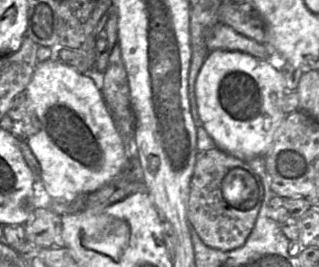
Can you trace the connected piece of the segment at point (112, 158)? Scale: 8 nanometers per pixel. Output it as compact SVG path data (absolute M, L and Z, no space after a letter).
M61 60L38 62L33 77L25 89L26 114L21 121L23 137L41 167L41 182L51 199L71 203L81 194L90 194L111 183L126 168L129 153L103 99L101 90L84 73Z

